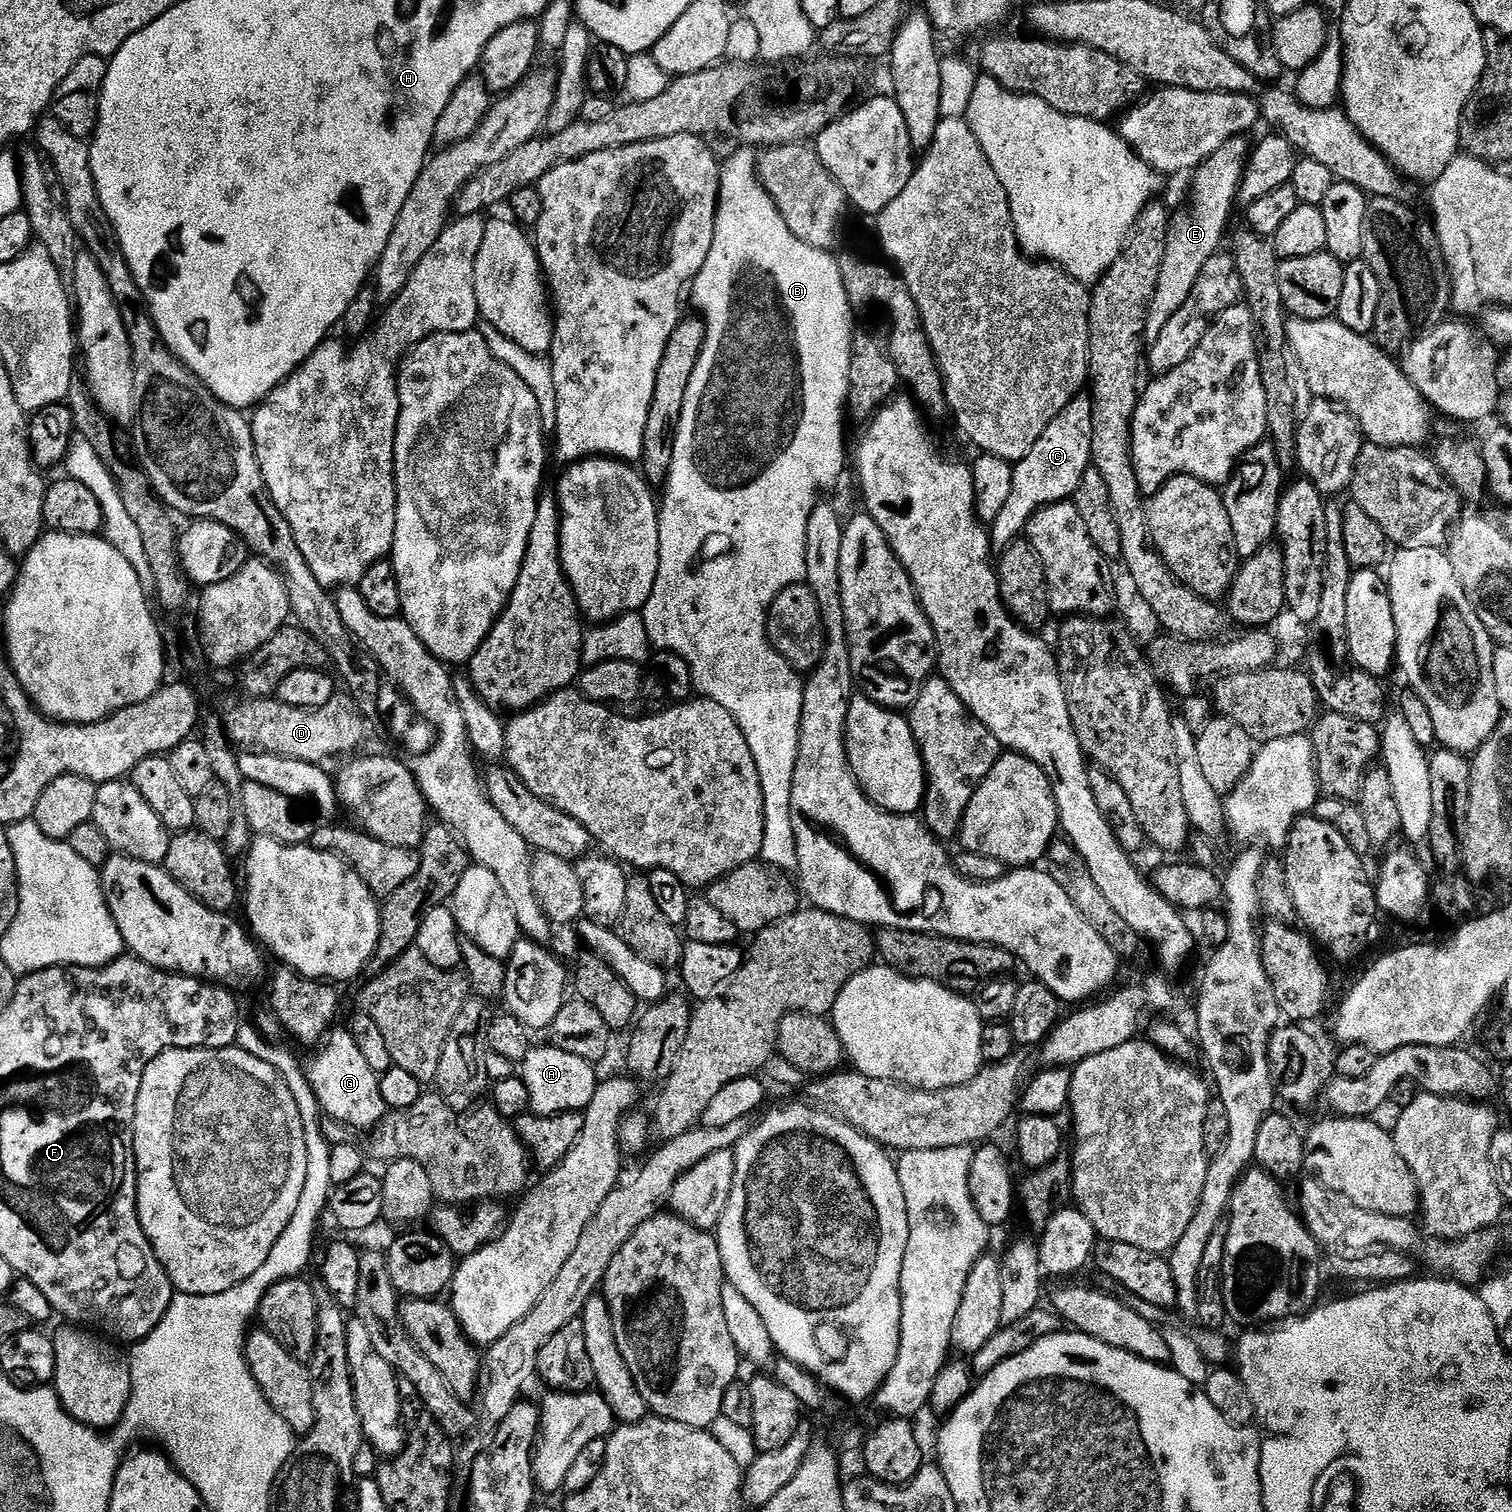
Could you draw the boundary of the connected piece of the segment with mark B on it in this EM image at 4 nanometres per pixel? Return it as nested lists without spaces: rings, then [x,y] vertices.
[[[740,146],[737,149],[728,161],[726,159],[723,161],[720,170],[720,200],[716,203],[714,246],[710,246],[710,254],[706,256],[702,270],[690,285],[690,296],[692,292],[692,300],[697,308],[695,311],[702,314],[704,325],[708,327],[708,337],[698,366],[694,366],[694,378],[690,378],[690,386],[686,390],[686,406],[682,406],[682,422],[678,426],[674,442],[674,462],[670,462],[668,483],[662,488],[664,500],[662,496],[662,503],[658,508],[660,514],[658,578],[654,582],[650,598],[644,603],[642,615],[640,612],[628,612],[616,620],[597,623],[592,629],[584,632],[582,660],[588,666],[601,664],[607,660],[644,662],[648,656],[648,640],[653,644],[653,649],[677,652],[682,658],[686,658],[686,662],[692,668],[695,691],[703,699],[718,702],[718,706],[726,706],[734,722],[738,722],[742,734],[746,734],[746,742],[750,742],[750,754],[758,766],[760,789],[764,795],[764,837],[760,851],[763,863],[792,874],[796,872],[798,866],[798,846],[790,814],[790,794],[794,786],[794,766],[798,762],[800,749],[805,681],[791,664],[772,649],[772,643],[768,641],[768,612],[772,608],[774,598],[783,588],[801,583],[807,577],[806,524],[818,502],[816,492],[822,491],[823,488],[834,487],[844,472],[844,412],[846,416],[854,339],[854,331],[852,332],[854,309],[852,303],[848,301],[846,286],[842,286],[839,259],[831,251],[802,242],[802,238],[793,234],[790,226],[786,226],[782,214],[776,209],[772,195],[764,189],[764,183],[760,181],[757,153],[752,153],[755,151],[748,146]]]

